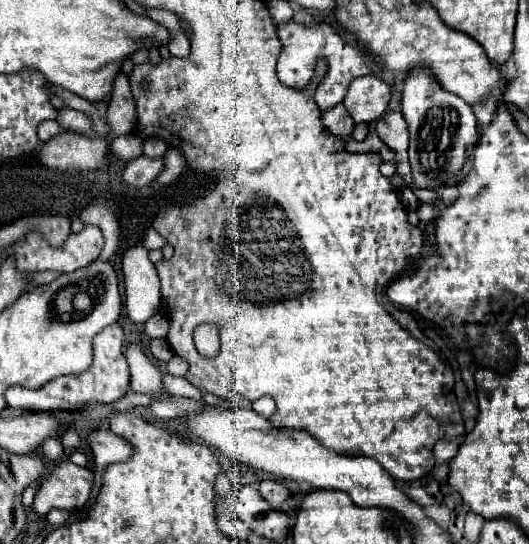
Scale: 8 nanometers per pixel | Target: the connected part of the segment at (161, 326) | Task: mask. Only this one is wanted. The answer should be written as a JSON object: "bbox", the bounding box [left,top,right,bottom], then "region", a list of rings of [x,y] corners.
{"bbox":[145,312,167,338],"region":[[[159,312],[153,318],[149,318],[145,322],[145,332],[149,334],[149,338],[165,338],[167,334],[167,318]]]}

